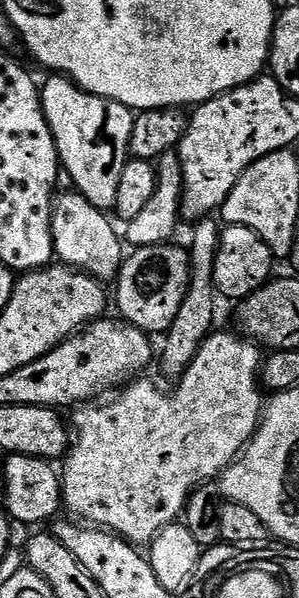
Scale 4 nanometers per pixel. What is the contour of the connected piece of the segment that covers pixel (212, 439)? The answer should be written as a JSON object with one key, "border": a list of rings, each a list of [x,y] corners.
{"border":[[[221,329],[211,333],[204,341],[200,353],[192,361],[192,365],[182,374],[182,378],[177,380],[175,387],[178,388],[175,389],[174,395],[161,391],[152,380],[146,379],[147,377],[139,377],[129,385],[121,388],[113,396],[115,399],[111,403],[106,403],[103,407],[94,407],[98,405],[82,405],[73,412],[73,415],[75,415],[74,423],[72,419],[72,427],[76,432],[76,442],[71,446],[60,467],[62,502],[67,512],[70,510],[72,514],[79,515],[79,517],[74,516],[79,520],[85,521],[87,524],[99,529],[112,531],[115,535],[122,536],[127,543],[135,545],[149,545],[153,543],[156,536],[168,524],[179,522],[180,516],[186,510],[186,503],[190,500],[191,494],[199,490],[207,481],[217,480],[221,476],[222,472],[246,450],[246,444],[254,438],[255,433],[258,431],[258,424],[262,421],[264,414],[264,398],[262,399],[262,395],[264,396],[264,391],[260,386],[260,372],[264,367],[264,355],[261,355],[263,352],[260,350],[257,342],[251,341],[241,334],[238,335],[233,335],[230,331],[221,331]]]}

